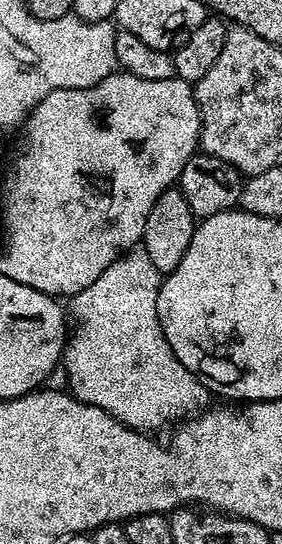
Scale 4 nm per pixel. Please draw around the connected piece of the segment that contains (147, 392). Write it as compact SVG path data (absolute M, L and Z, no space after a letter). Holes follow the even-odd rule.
M134 247L128 253L120 256L111 263L111 267L107 267L107 271L103 271L103 275L99 275L99 279L95 279L95 283L91 283L91 287L87 287L83 291L73 294L71 304L73 304L73 321L77 326L73 329L73 338L65 345L65 361L63 357L63 369L65 365L65 373L69 376L68 388L71 390L72 396L77 400L99 407L103 411L111 414L115 420L122 421L128 425L130 429L139 429L142 431L153 431L149 429L161 429L164 425L172 426L174 423L180 422L182 419L188 419L198 411L204 410L210 404L211 394L205 388L202 378L197 377L191 371L187 371L187 367L183 367L183 363L179 363L179 359L173 350L173 342L167 336L167 329L161 326L161 313L157 310L157 304L163 298L163 275L155 267L155 263L151 263L151 259L147 255L144 247ZM194 393L197 398L192 401L189 396Z

